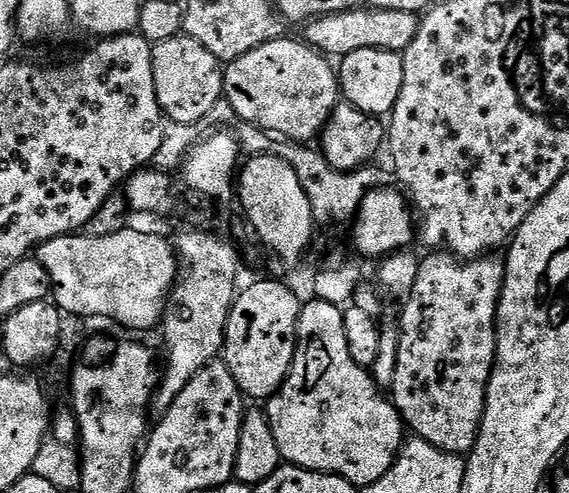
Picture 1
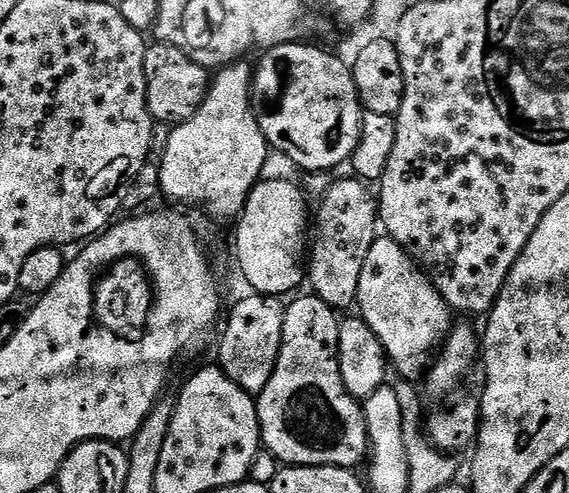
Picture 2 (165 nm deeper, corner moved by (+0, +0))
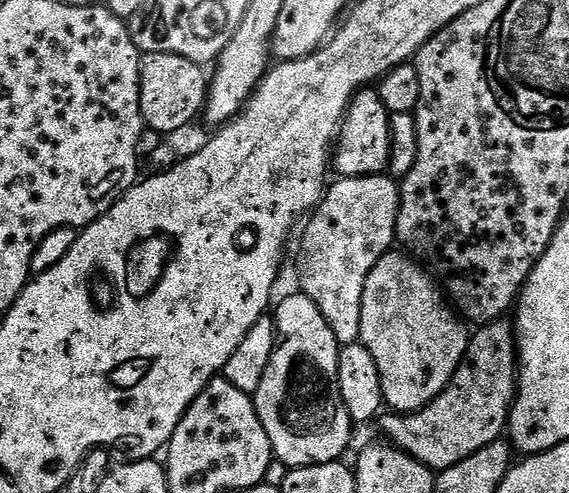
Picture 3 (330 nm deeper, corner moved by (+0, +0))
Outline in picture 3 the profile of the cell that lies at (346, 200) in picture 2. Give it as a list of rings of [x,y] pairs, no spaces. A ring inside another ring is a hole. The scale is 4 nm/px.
[[[377,174],[374,176],[359,176],[358,178],[350,178],[349,176],[337,179],[337,184],[329,183],[320,205],[307,217],[306,223],[303,225],[304,233],[300,236],[300,253],[296,256],[296,276],[300,279],[299,291],[306,298],[310,298],[310,302],[314,302],[314,306],[318,306],[318,310],[322,310],[322,318],[326,318],[326,322],[330,322],[330,330],[334,330],[334,338],[340,345],[355,344],[360,339],[360,319],[362,318],[362,294],[366,286],[366,278],[370,274],[370,270],[374,270],[374,266],[383,256],[393,251],[396,239],[396,219],[398,218],[398,210],[400,209],[400,186],[397,181],[393,180],[387,174]]]

